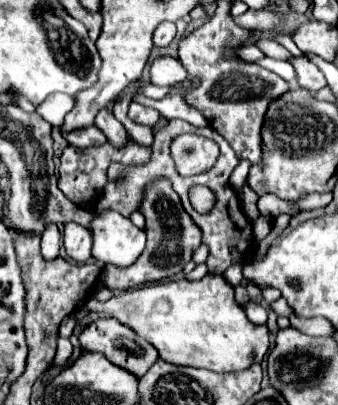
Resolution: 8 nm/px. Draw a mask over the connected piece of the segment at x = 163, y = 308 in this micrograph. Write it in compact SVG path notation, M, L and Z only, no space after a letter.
M181 273L160 282L144 284L142 288L136 288L136 290L126 290L120 296L112 296L108 302L96 302L94 298L86 300L82 306L94 312L106 312L114 316L116 320L128 324L158 350L160 358L172 364L206 368L212 372L236 372L236 370L250 368L256 362L262 362L270 346L266 326L256 326L246 318L242 306L238 306L234 300L234 288L224 280L224 276L206 274L202 280L188 282Z

